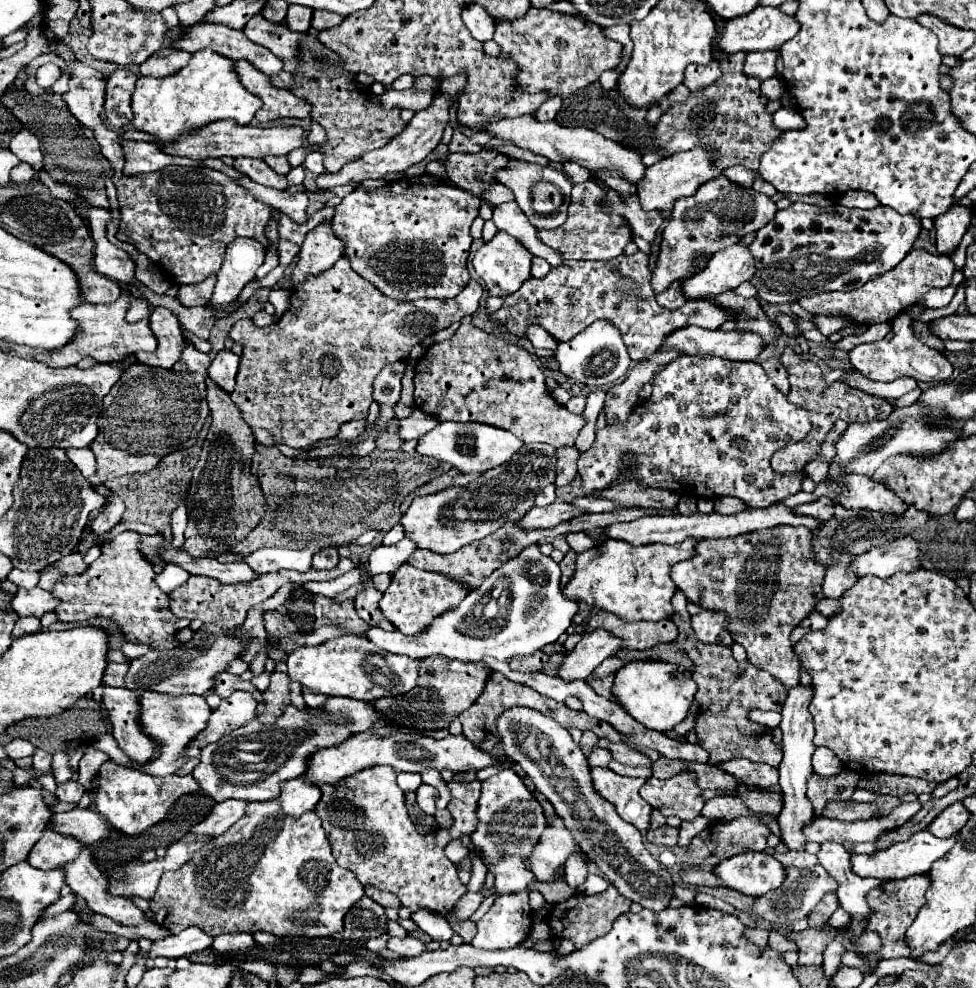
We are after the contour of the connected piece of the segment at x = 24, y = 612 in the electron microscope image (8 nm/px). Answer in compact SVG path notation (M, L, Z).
M39 586L27 590L19 588L13 598L13 610L19 616L37 616L41 618L45 612L51 612L57 608L57 598L53 598L53 592L43 590Z

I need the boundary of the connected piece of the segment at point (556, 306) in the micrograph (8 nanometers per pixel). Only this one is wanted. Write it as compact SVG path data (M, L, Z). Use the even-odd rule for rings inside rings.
M565 260L563 266L551 268L545 278L531 276L529 282L525 282L521 290L517 290L517 294L505 298L503 306L495 314L491 314L491 318L507 324L507 328L517 336L525 336L525 328L529 324L541 324L557 342L571 340L591 322L607 318L619 326L631 360L641 362L657 352L663 336L687 326L681 312L657 306L655 292L651 290L645 274L649 276L649 272L645 272L645 266L611 268L611 260ZM513 320L517 322L517 326L513 326Z

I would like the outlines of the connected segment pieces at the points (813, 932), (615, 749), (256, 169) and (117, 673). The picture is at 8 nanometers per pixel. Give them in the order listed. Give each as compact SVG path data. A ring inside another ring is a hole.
M807 928L799 934L787 934L789 940L793 940L799 948L799 964L801 966L821 966L823 964L823 950L829 944L833 932L823 934L823 928Z
M611 744L609 750L613 752L613 760L617 760L625 766L647 766L647 768L653 766L651 758L647 758L645 754L637 752L635 748L631 748L627 744Z
M237 158L233 168L239 170L241 174L249 176L257 184L271 186L271 188L277 188L277 190L285 190L287 188L287 176L281 178L281 174L277 174L271 166L267 166L259 158Z
M107 664L105 668L105 676L103 676L103 684L107 686L125 686L125 674L127 674L129 666L127 664Z

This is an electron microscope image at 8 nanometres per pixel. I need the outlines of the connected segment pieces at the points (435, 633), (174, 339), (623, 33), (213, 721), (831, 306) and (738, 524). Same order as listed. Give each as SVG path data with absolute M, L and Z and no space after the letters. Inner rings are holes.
M527 546L519 556L503 562L489 578L483 580L477 590L471 590L459 606L437 616L429 624L429 630L415 636L405 636L399 630L385 632L371 626L361 632L361 638L375 644L379 650L405 654L419 660L433 654L463 662L481 662L487 656L509 662L515 656L533 656L543 646L553 644L569 628L571 618L577 612L577 604L561 596L559 578L559 564L551 556L541 554L539 546ZM535 562L541 562L547 570L547 580L541 584L531 580L527 574L527 564Z
M157 306L157 308L153 308L149 322L151 322L153 334L157 334L159 346L153 354L139 352L135 356L137 356L139 362L151 364L151 366L161 366L161 368L171 368L179 360L181 346L183 346L179 320L165 306Z
M620 24L612 27L607 27L604 29L604 34L612 40L615 40L622 44L622 57L621 62L617 66L617 70L619 72L623 72L625 70L625 66L629 63L633 52L633 42L630 38L630 25L628 24Z
M233 692L229 698L223 698L221 704L213 710L207 728L197 734L197 738L187 746L187 754L191 758L197 758L201 754L201 750L211 744L217 742L221 736L233 732L235 728L243 726L245 722L249 722L249 712L255 710L255 698L249 692Z
M911 248L909 254L905 254L905 258L895 266L895 270L887 270L885 274L881 274L881 278L873 278L865 286L849 292L829 292L801 298L799 304L809 314L837 314L841 318L849 318L851 322L865 326L891 322L907 308L917 304L917 300L923 298L923 294L927 294L929 290L949 286L953 272L955 264L951 256L929 254L923 248Z
M773 504L769 508L763 510L753 510L747 508L739 514L731 514L731 516L723 516L723 514L693 514L693 516L645 516L627 524L613 524L605 530L605 534L609 538L619 538L625 540L629 544L653 544L653 542L661 542L661 544L679 544L685 538L693 536L697 540L701 538L727 538L727 536L737 536L737 534L745 534L745 532L753 532L753 530L761 530L761 528L773 528L779 524L791 524L791 526L807 526L809 530L817 530L821 526L821 520L809 518L809 516L795 516L791 508L785 508L783 504Z

